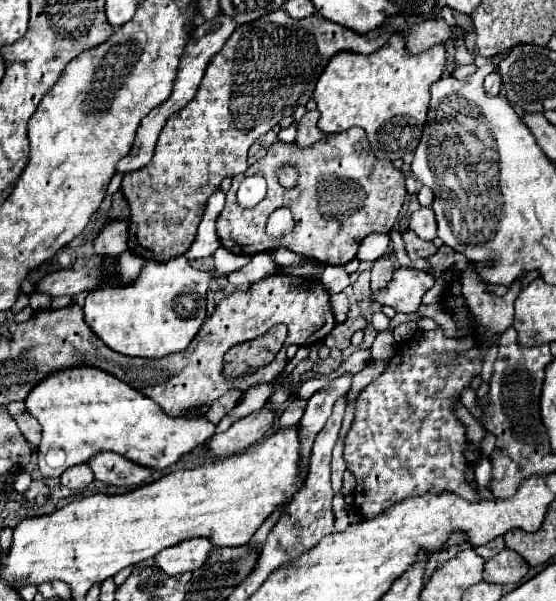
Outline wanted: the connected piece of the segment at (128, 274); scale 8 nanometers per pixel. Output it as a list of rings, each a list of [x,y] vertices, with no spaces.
[[[126,250],[126,252],[122,254],[122,260],[118,262],[116,272],[118,272],[118,276],[120,276],[122,282],[132,282],[132,280],[138,276],[142,264],[144,264],[144,258],[142,258],[142,256],[136,256],[134,252]]]

